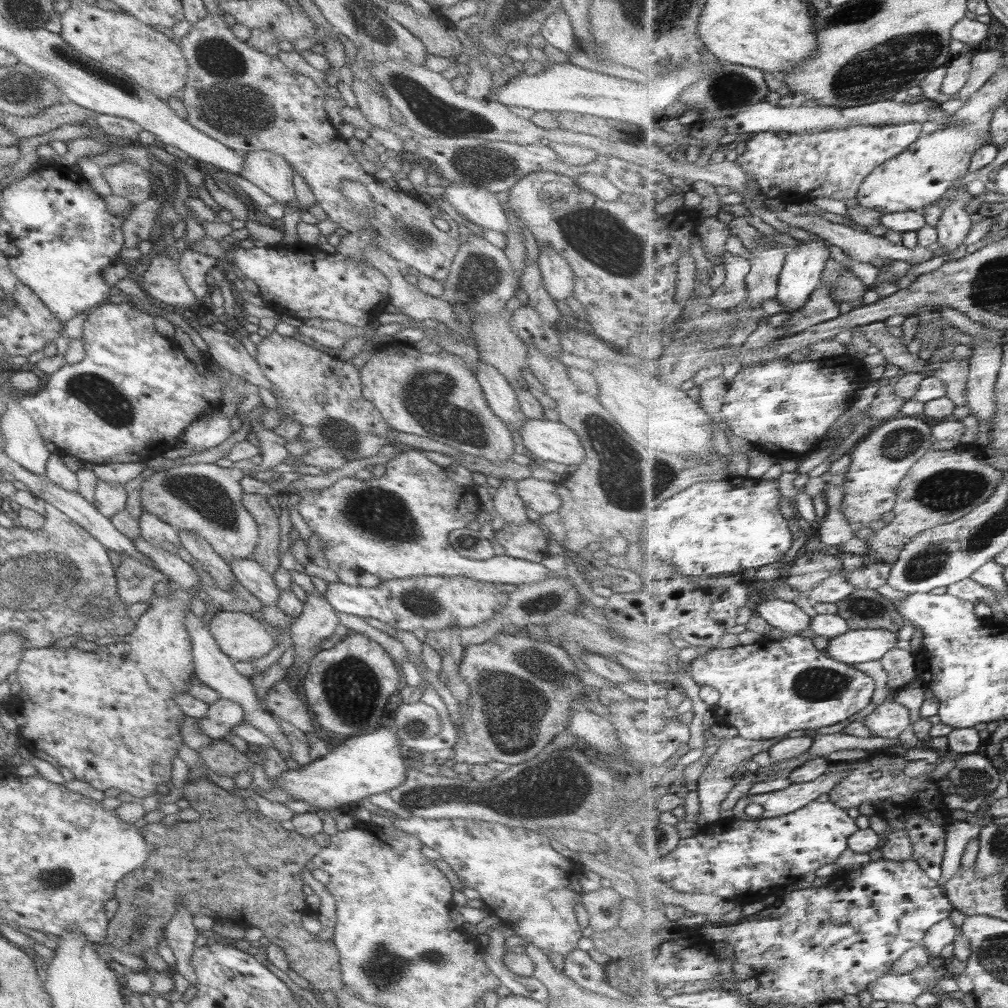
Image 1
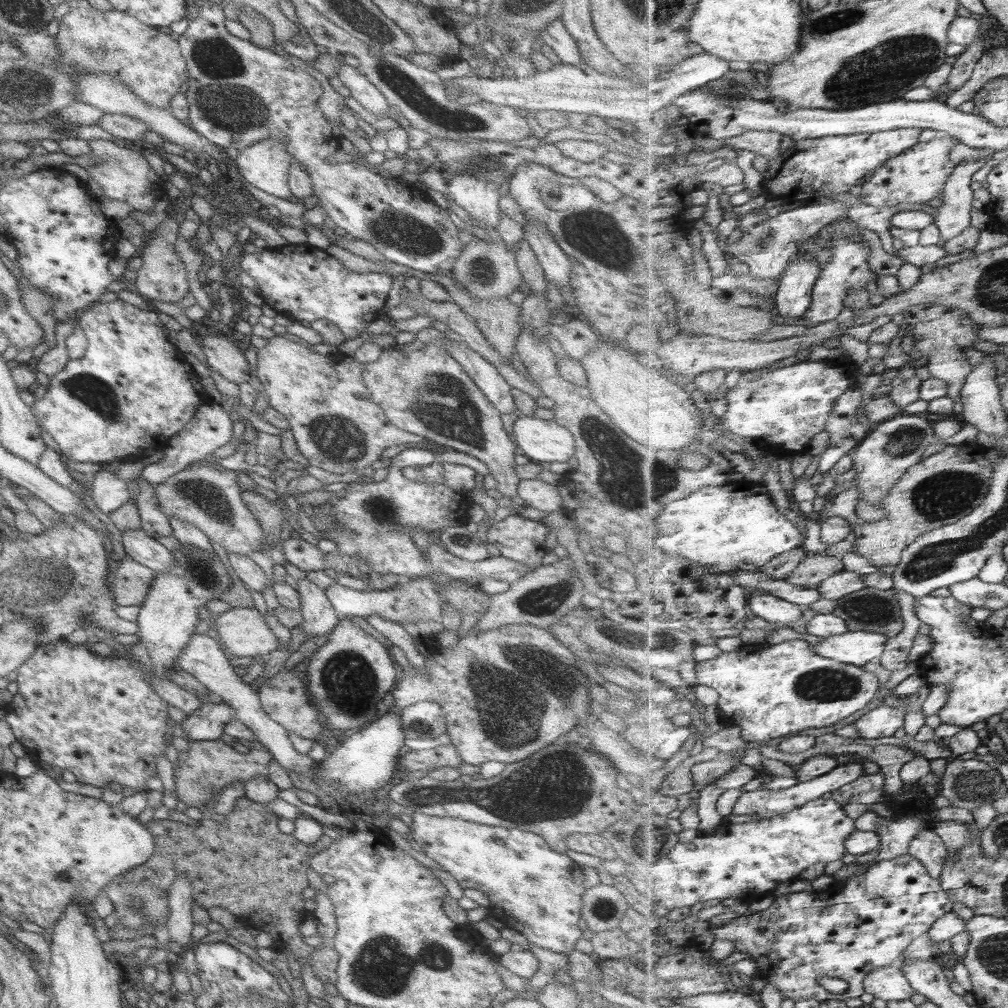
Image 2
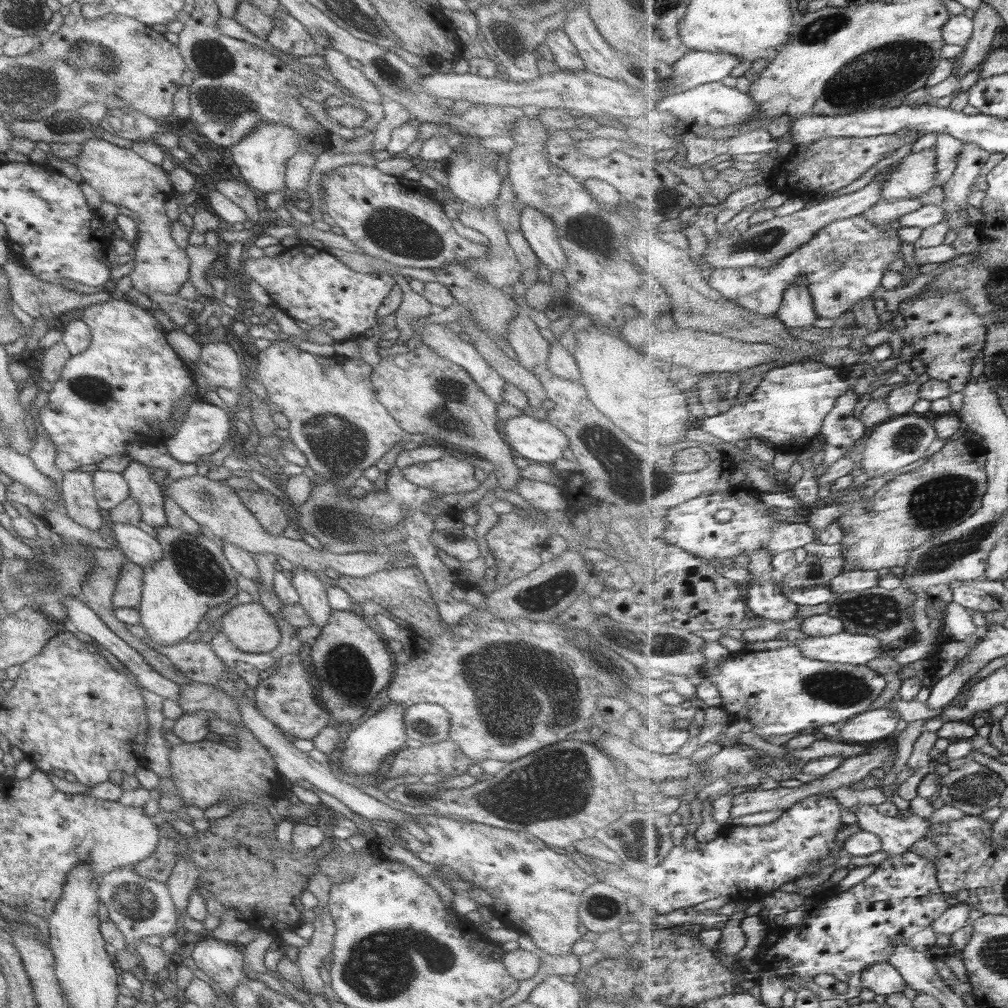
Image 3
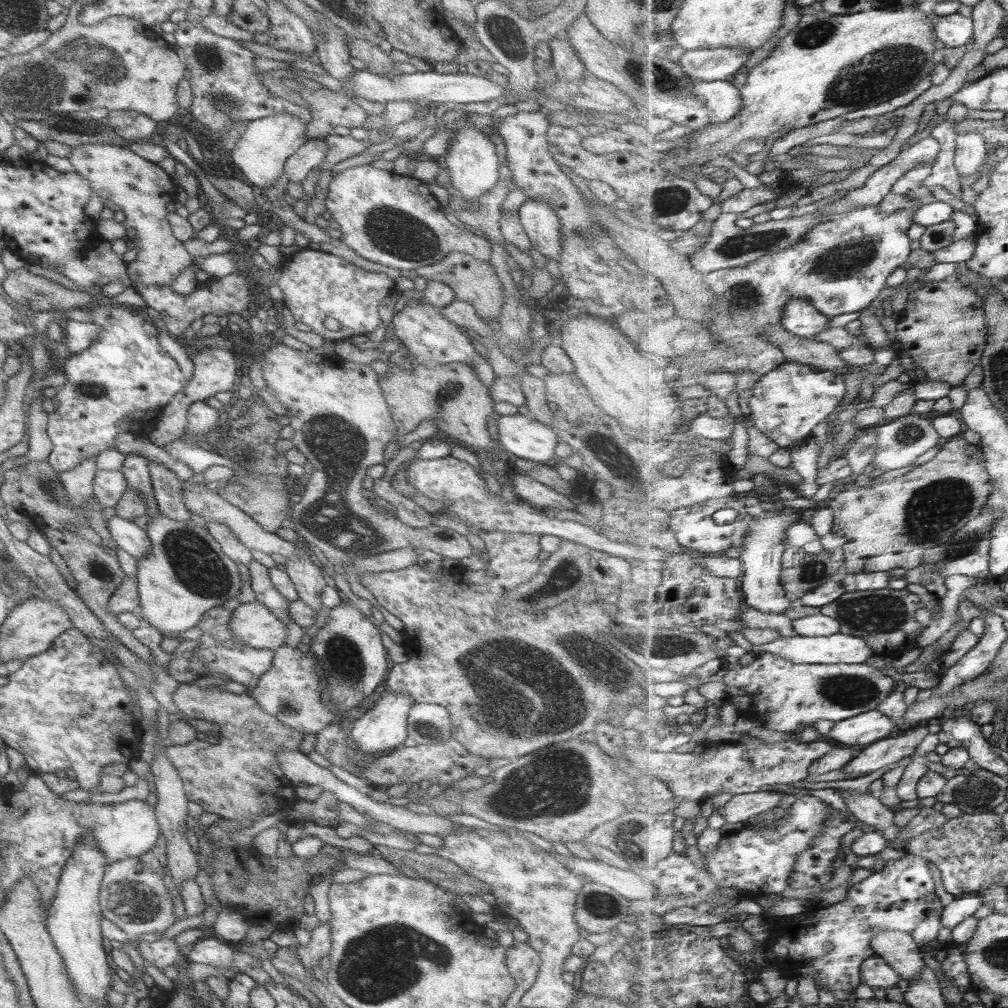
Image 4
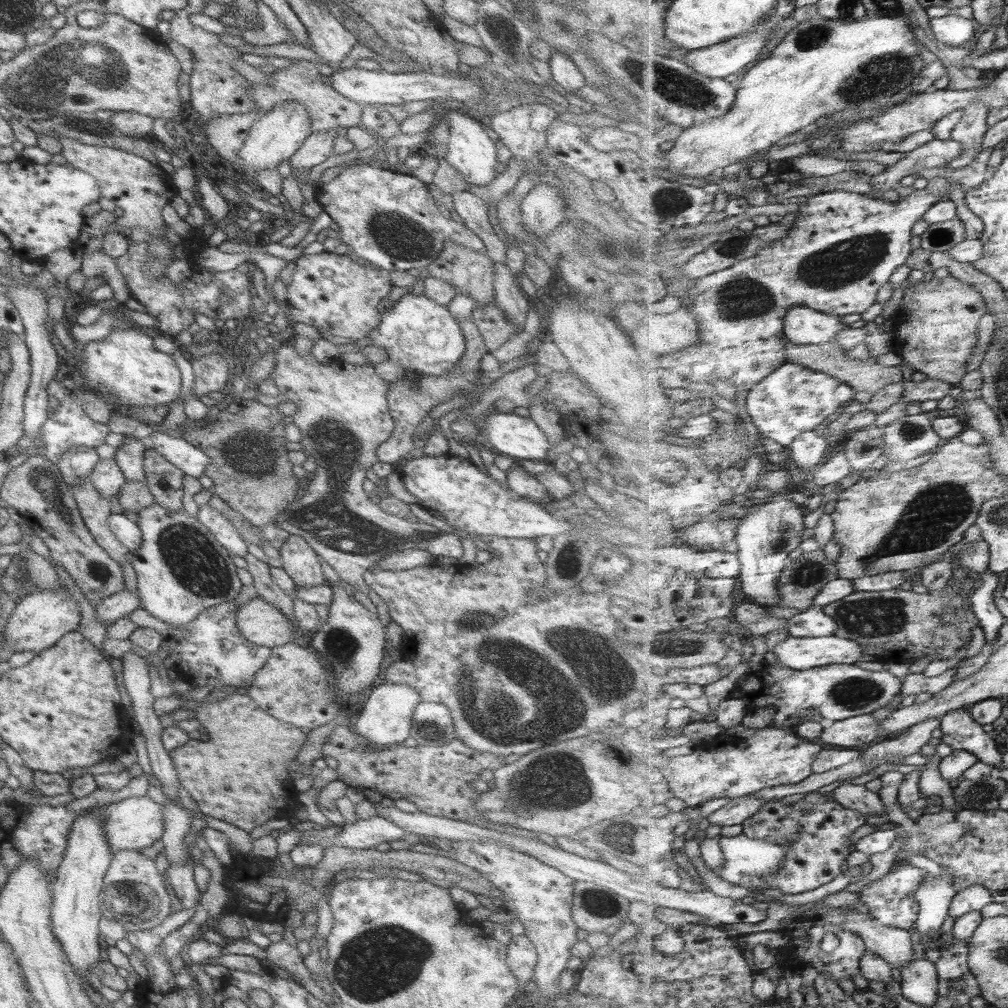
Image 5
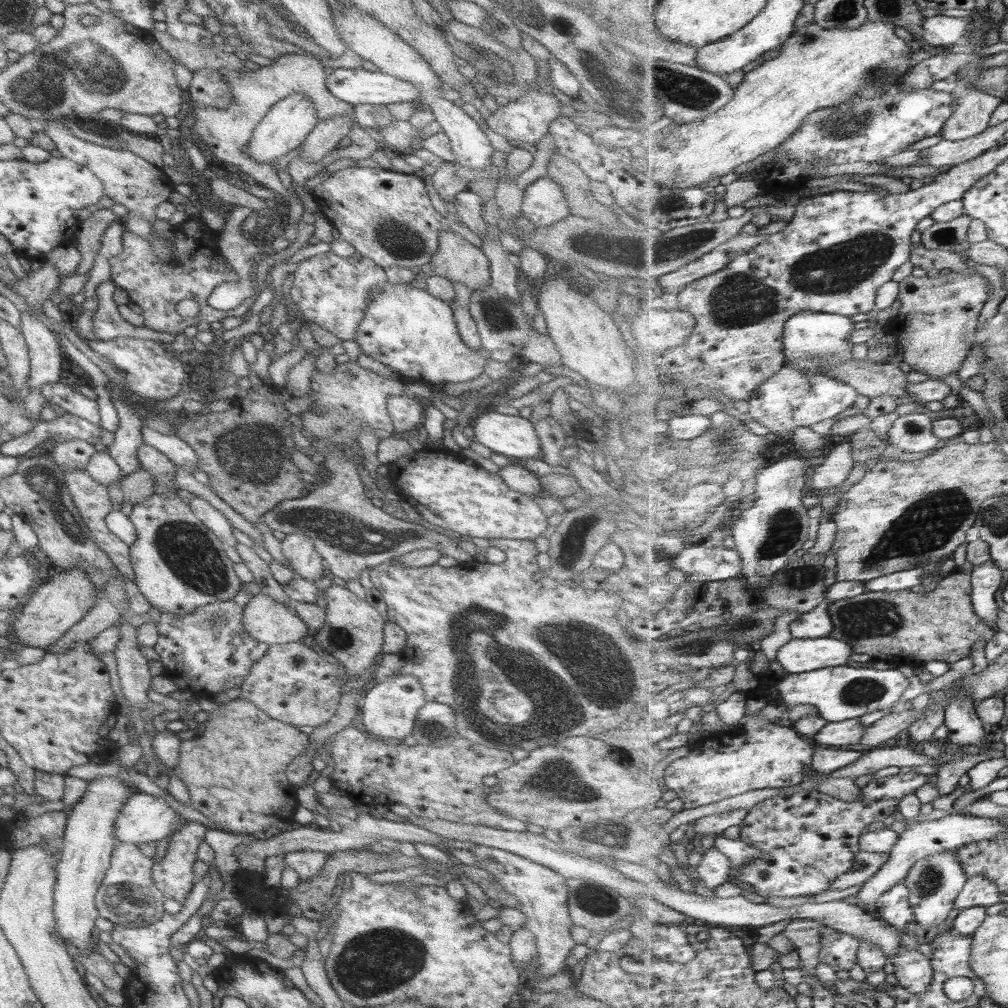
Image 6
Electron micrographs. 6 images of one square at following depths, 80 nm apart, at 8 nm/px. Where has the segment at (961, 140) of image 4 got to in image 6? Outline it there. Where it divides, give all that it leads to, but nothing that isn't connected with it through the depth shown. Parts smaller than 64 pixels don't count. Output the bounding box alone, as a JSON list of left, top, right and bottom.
[941,53,1003,141]

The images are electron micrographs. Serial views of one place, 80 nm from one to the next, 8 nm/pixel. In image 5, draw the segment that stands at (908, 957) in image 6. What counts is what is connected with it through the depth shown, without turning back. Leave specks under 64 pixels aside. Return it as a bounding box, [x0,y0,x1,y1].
[901,957,940,1006]

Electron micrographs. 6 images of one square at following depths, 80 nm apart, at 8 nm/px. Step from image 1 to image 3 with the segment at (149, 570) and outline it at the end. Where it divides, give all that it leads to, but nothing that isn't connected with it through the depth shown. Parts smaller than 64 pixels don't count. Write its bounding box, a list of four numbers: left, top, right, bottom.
[110,563,143,608]

